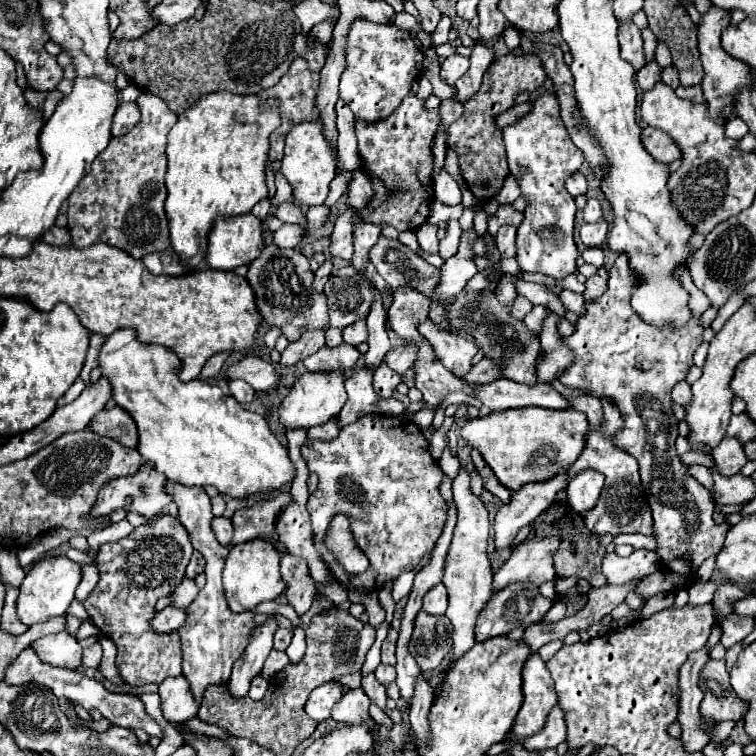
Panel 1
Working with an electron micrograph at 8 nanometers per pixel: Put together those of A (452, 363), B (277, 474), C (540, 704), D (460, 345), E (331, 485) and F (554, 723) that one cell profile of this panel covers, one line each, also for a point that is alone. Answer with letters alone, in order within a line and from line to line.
A D
B
C
E
F

